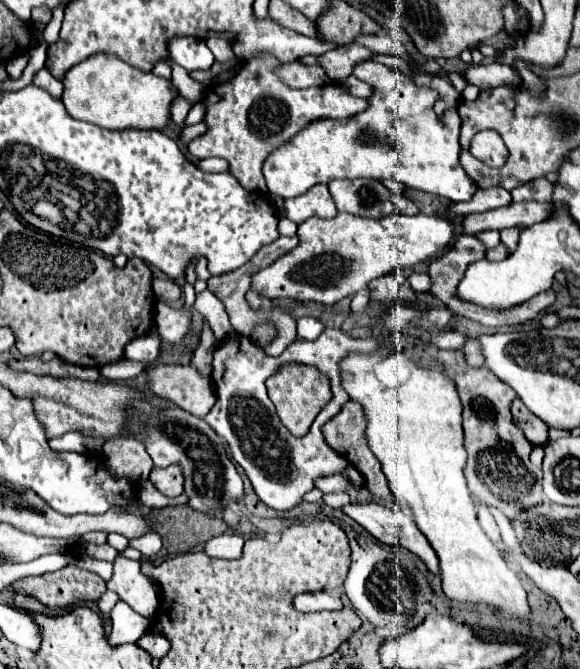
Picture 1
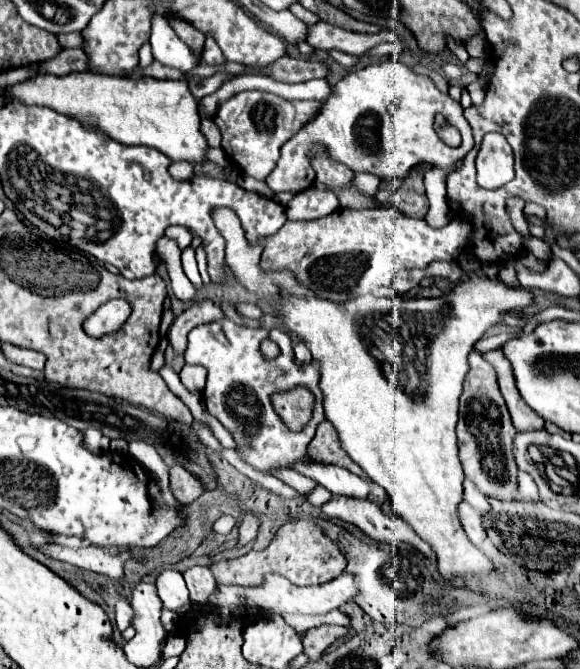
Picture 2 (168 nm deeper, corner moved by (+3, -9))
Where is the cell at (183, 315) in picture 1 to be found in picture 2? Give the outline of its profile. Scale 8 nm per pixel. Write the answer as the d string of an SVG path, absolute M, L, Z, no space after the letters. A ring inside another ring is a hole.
M169 226L169 230L165 230L165 236L171 238L171 240L175 240L181 250L191 244L191 234L183 226Z

